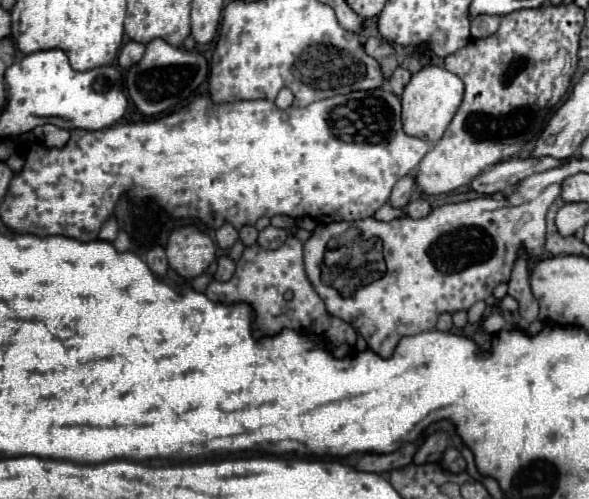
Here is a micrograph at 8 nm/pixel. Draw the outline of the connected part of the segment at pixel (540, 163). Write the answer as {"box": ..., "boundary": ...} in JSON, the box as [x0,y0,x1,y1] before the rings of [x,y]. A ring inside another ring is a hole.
{"box":[472,156,568,196],"boundary":[[[542,156],[542,158],[510,158],[500,164],[494,164],[492,168],[484,170],[476,180],[472,180],[472,188],[480,194],[502,194],[508,196],[508,192],[514,192],[516,184],[530,174],[544,172],[550,168],[558,168],[566,164],[568,160],[558,160],[552,156]]]}

